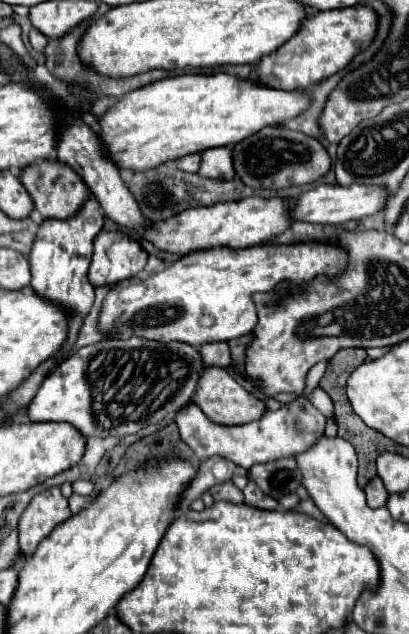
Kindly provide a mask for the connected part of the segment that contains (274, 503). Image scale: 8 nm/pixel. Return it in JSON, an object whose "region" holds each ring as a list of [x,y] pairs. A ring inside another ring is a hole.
{"region":[[[248,482],[248,486],[244,488],[244,496],[246,496],[246,504],[252,506],[252,508],[260,508],[260,510],[276,510],[278,508],[278,500],[274,500],[272,496],[264,494],[256,482]]]}

